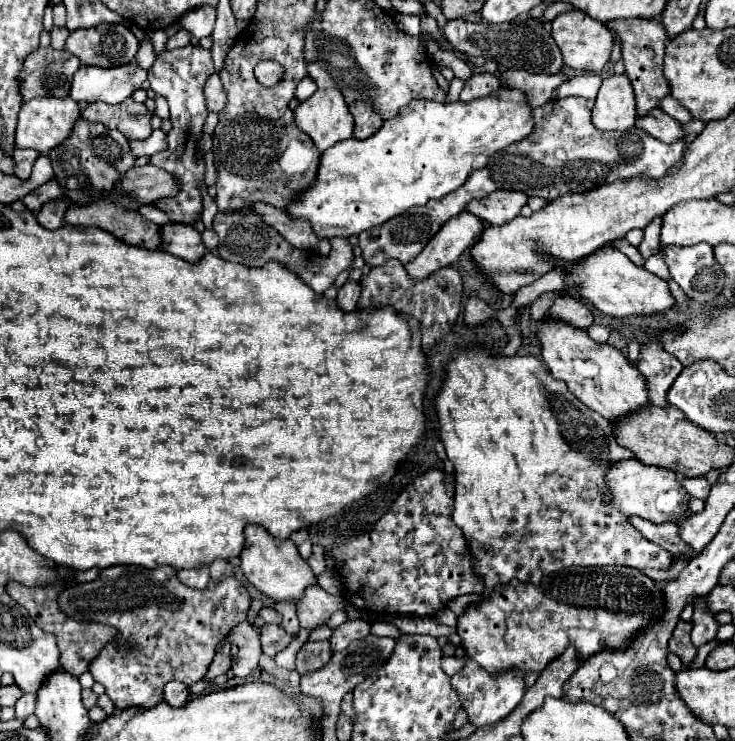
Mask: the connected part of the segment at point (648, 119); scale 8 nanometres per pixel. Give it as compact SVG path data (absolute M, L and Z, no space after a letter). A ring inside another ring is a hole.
M659 108L649 110L647 116L639 116L635 126L645 130L647 134L651 134L657 140L663 140L663 142L675 142L675 140L683 138L681 124Z

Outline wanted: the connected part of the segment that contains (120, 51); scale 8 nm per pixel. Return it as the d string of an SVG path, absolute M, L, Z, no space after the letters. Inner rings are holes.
M95 26L71 32L65 50L75 54L81 64L111 68L131 62L139 42L127 26Z

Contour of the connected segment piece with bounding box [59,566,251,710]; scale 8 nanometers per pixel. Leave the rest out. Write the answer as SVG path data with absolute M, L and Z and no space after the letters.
M109 566L101 570L99 578L93 582L69 586L61 598L61 610L79 622L101 622L117 628L125 638L135 642L135 652L125 652L119 644L107 644L101 654L91 662L91 676L95 682L105 686L107 696L119 710L141 706L149 708L163 700L163 686L169 680L185 682L187 686L195 684L207 674L207 668L215 656L215 648L221 640L229 636L229 632L247 618L247 610L251 606L251 596L241 582L235 578L225 578L217 582L213 588L193 590L179 582L175 568L161 566L155 570L143 566Z

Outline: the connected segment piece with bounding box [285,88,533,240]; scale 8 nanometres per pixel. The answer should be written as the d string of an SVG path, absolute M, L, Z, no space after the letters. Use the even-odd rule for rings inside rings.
M509 88L499 90L497 96L487 96L471 102L431 102L417 100L405 106L395 118L385 120L381 130L367 140L341 140L325 150L319 158L317 182L301 192L299 198L285 208L289 216L303 218L311 224L319 238L349 238L363 230L375 228L381 222L409 210L411 206L423 206L429 200L437 200L457 190L467 176L483 168L491 154L503 150L505 146L527 138L533 132L531 106L521 90Z

